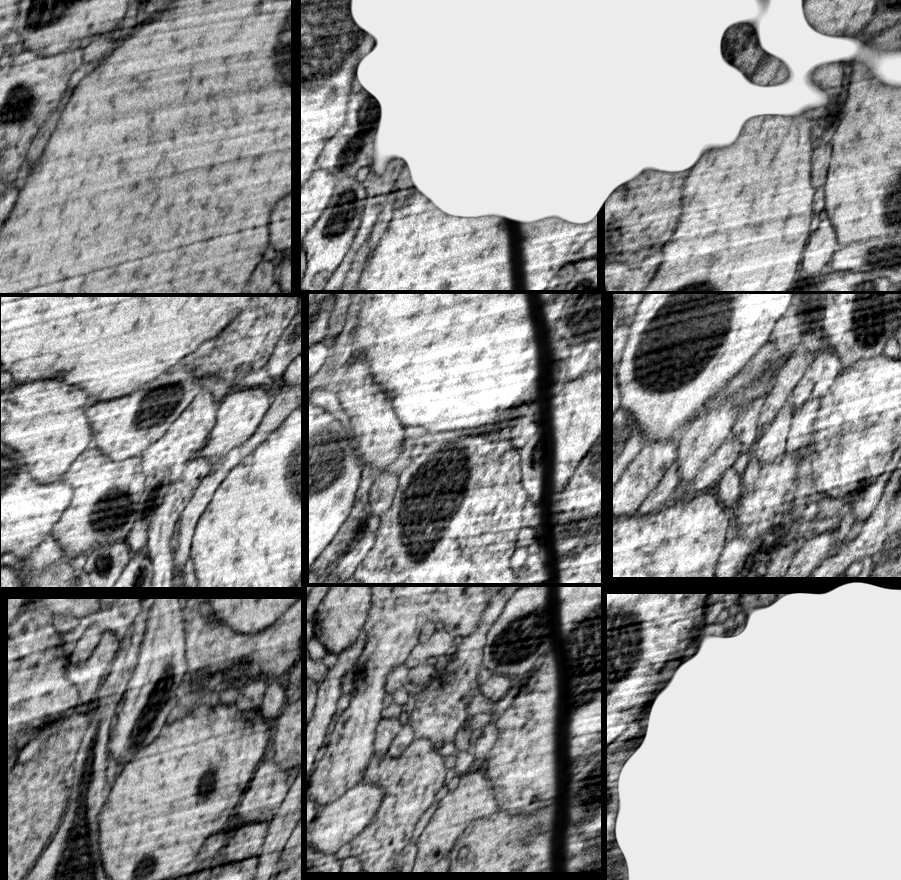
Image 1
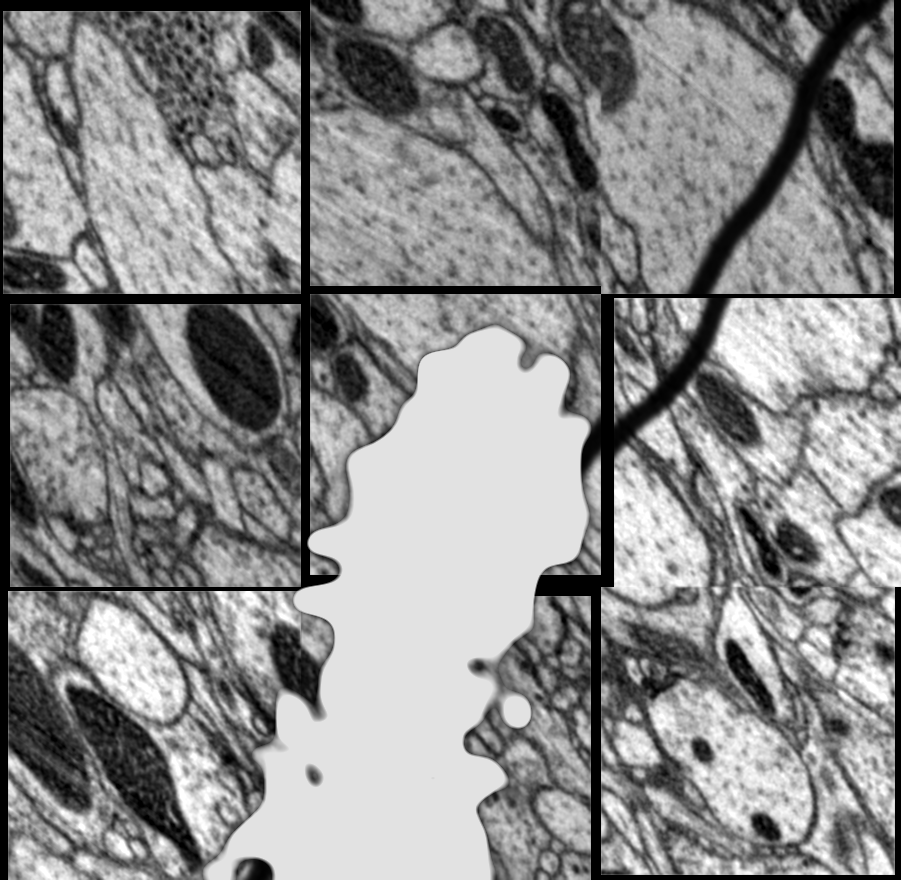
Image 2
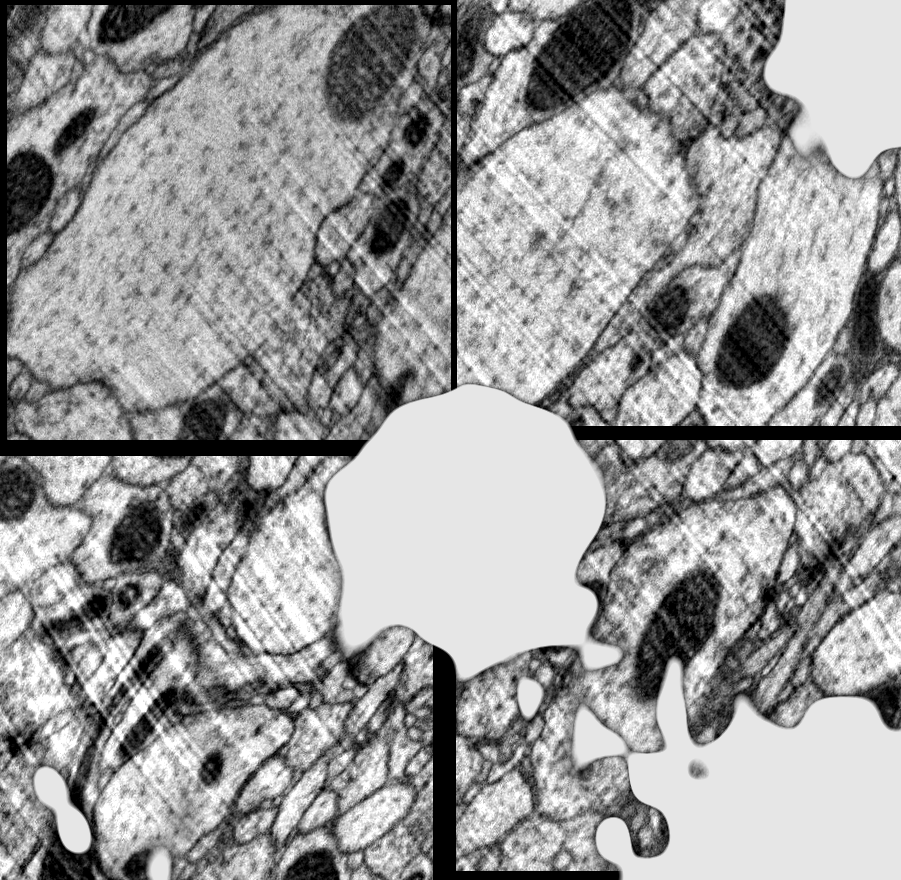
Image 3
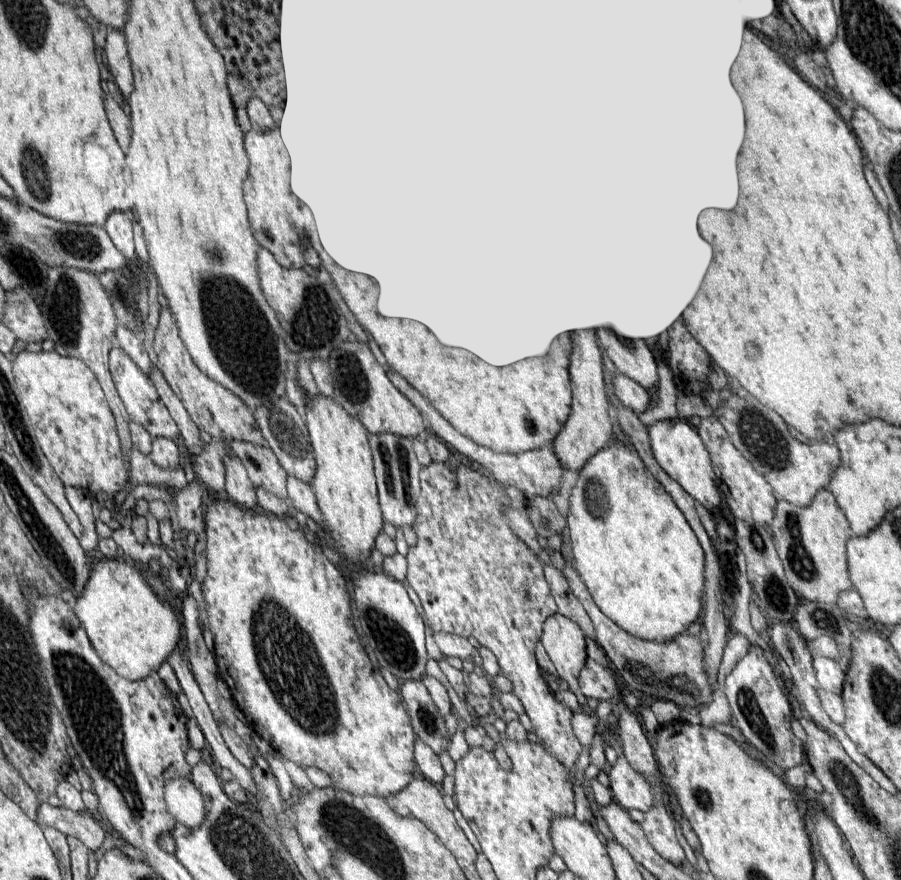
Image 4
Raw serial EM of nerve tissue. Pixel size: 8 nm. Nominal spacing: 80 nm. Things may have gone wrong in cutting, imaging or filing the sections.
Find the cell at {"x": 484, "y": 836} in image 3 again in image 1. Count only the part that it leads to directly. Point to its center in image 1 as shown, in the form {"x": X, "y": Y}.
{"x": 472, "y": 801}

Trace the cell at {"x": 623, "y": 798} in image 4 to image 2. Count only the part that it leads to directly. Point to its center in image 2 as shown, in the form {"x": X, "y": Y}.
{"x": 636, "y": 747}

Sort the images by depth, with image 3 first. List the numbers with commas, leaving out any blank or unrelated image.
3, 1, 2, 4

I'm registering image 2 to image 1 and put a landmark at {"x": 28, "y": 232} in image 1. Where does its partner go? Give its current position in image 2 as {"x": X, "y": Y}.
{"x": 828, "y": 234}

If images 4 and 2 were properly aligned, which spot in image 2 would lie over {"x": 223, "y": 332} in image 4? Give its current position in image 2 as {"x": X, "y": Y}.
{"x": 211, "y": 356}

